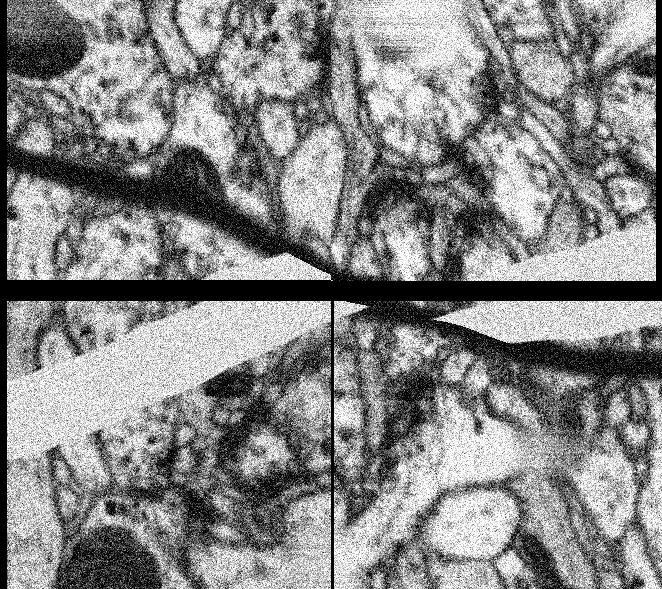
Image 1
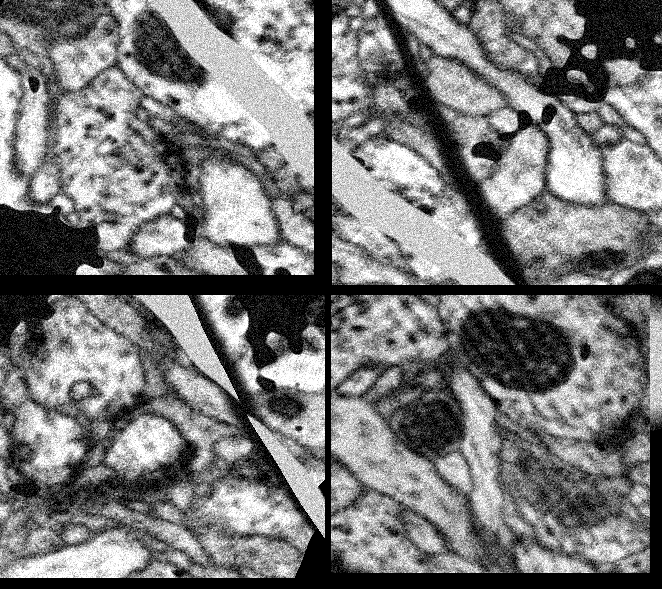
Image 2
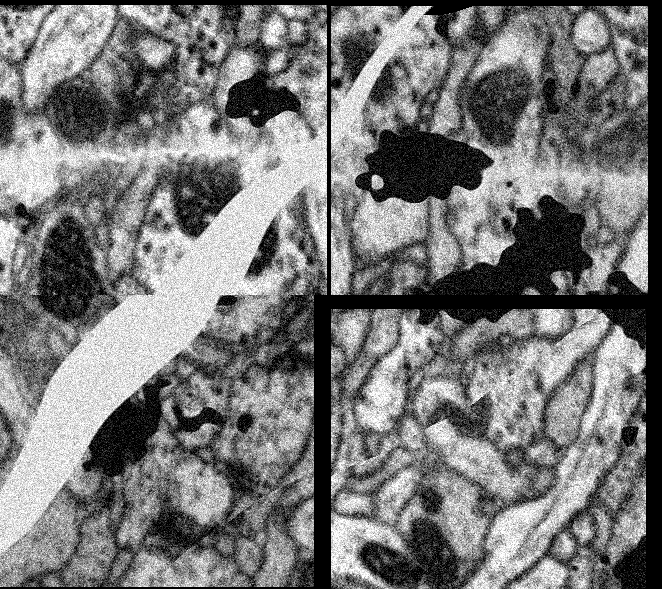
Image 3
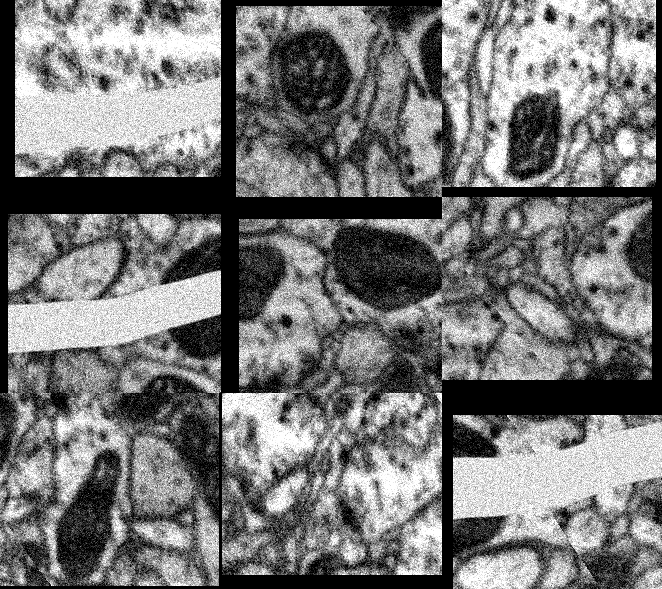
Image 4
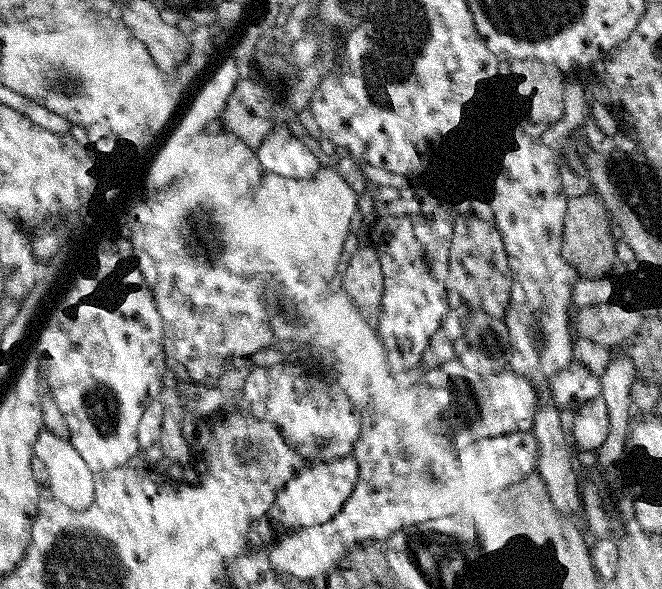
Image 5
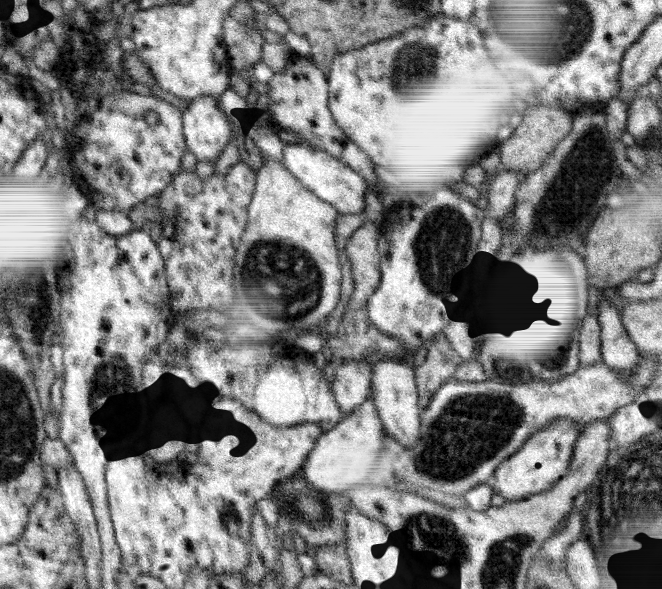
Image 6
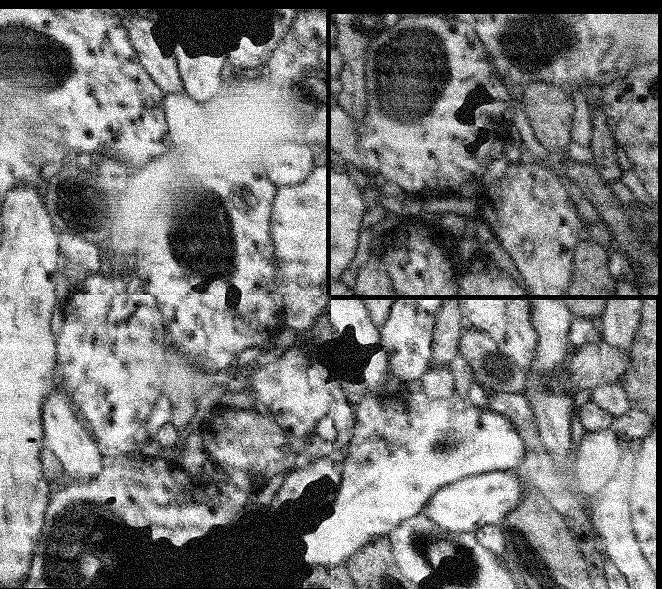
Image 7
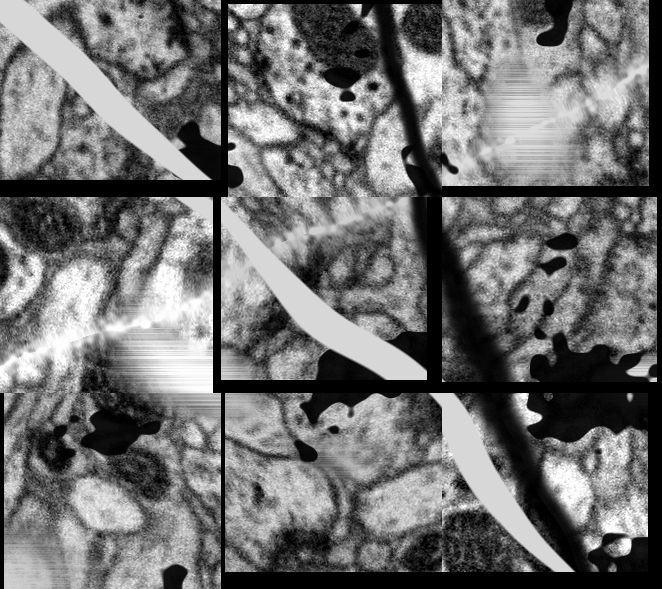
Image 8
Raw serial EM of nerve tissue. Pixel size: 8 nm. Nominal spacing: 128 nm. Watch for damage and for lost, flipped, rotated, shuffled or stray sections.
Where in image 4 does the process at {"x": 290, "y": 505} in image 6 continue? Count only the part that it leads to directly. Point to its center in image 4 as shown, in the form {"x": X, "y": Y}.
{"x": 82, "y": 378}

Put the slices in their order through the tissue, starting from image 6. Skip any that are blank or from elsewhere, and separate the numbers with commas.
6, 4, 5, 7, 1, 2, 3, 8

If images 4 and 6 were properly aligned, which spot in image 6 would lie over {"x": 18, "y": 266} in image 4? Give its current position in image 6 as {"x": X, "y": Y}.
{"x": 265, "y": 474}

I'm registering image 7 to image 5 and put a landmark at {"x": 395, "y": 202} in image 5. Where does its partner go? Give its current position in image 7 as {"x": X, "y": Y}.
{"x": 401, "y": 213}

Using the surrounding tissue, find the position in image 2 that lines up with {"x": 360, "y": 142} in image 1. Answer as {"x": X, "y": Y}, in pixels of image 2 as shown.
{"x": 244, "y": 168}

